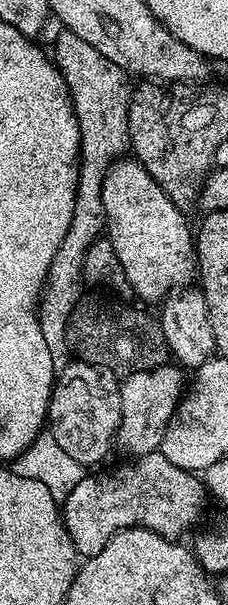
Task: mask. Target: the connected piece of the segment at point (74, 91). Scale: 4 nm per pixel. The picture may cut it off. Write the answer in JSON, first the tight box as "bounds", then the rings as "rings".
{"bounds":[38,29,130,353],"rings":[[[67,29],[59,32],[56,39],[54,62],[60,68],[62,77],[68,86],[68,95],[72,99],[72,108],[80,130],[80,172],[76,182],[74,197],[74,217],[70,217],[70,229],[50,261],[48,282],[38,304],[38,318],[42,337],[53,353],[59,353],[66,347],[66,329],[72,310],[82,298],[80,279],[84,275],[84,254],[94,240],[105,234],[108,218],[102,201],[102,189],[106,175],[129,150],[128,104],[130,102],[129,72],[124,71],[110,57],[102,57],[94,45],[89,45],[78,37],[78,33]]]}

